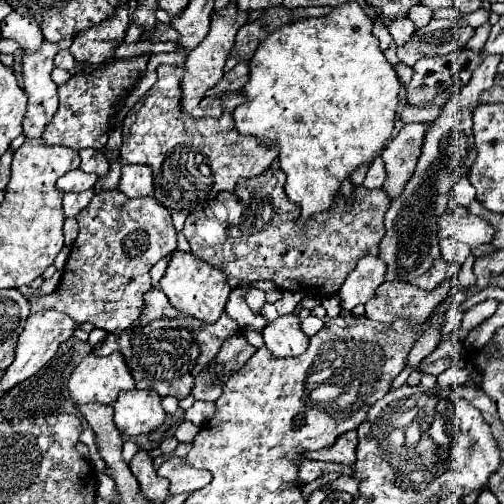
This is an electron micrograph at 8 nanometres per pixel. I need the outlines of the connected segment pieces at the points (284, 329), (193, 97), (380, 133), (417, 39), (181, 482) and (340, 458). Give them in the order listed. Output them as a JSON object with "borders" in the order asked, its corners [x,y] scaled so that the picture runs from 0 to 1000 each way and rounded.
{"borders":[[[[562,625],[530,645],[522,653],[522,673],[538,704],[554,712],[597,704],[613,685],[613,669],[597,657],[593,629],[585,625]]],[[[454,6],[450,18],[427,22],[419,30],[419,58],[415,58],[411,73],[375,105],[371,125],[367,125],[367,149],[363,149],[359,173],[363,173],[363,212],[371,216],[375,228],[383,228],[383,232],[407,228],[407,220],[395,216],[395,200],[442,153],[442,129],[446,129],[446,117],[450,117],[450,109],[466,85],[466,65],[486,46],[490,46],[490,22],[466,18],[466,6]]],[[[685,6],[677,14],[665,14],[657,22],[657,30],[625,34],[625,38],[601,38],[593,46],[573,46],[573,50],[550,58],[546,65],[538,65],[530,77],[522,77],[514,85],[514,93],[498,117],[494,137],[498,137],[494,165],[482,173],[490,200],[466,216],[466,256],[474,264],[502,264],[506,272],[514,272],[526,284],[554,284],[554,327],[558,327],[558,339],[569,347],[565,383],[569,383],[573,399],[597,415],[593,438],[605,442],[621,423],[637,423],[637,419],[657,415],[657,407],[665,403],[665,395],[677,379],[677,363],[685,355],[692,355],[696,343],[704,335],[712,335],[716,327],[724,327],[724,323],[732,327],[764,296],[768,280],[776,276],[784,240],[788,240],[788,208],[792,208],[792,185],[796,185],[792,153],[780,141],[780,133],[772,129],[772,121],[764,117],[760,101],[752,97],[752,77],[740,69],[740,42],[720,26],[720,18],[708,6]]],[[[855,38],[851,50],[823,58],[815,77],[788,93],[788,113],[804,129],[819,133],[843,109],[887,109],[911,101],[938,73],[938,58],[915,42]]],[[[335,907],[315,931],[312,931],[315,946],[335,950],[335,974],[343,982],[351,978],[379,978],[387,970],[407,966],[419,954],[419,938],[407,931],[383,931],[367,919],[367,911],[359,907]]],[[[688,855],[665,871],[665,879],[641,895],[605,895],[613,911],[661,915],[661,919],[700,919],[708,887],[708,855]]]]}

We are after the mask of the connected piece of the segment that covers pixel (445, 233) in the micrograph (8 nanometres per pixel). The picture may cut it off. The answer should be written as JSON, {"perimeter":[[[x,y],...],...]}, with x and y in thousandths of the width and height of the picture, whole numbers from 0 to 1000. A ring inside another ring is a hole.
{"perimeter":[[[895,423],[871,435],[871,470],[899,470],[935,490],[950,482],[970,482],[978,474],[978,462],[978,450],[946,427],[911,431],[907,423]]]}

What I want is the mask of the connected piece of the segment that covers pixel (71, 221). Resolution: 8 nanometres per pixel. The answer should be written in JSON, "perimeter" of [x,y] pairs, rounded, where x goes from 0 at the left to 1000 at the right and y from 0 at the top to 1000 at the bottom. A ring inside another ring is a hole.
{"perimeter":[[[131,433],[125,446],[129,486],[141,488],[155,468],[155,444],[149,433]]]}

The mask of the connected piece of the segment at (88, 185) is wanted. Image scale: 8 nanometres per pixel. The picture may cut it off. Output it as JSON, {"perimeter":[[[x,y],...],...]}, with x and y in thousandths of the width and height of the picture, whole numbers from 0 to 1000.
{"perimeter":[[[149,335],[149,339],[137,339],[137,343],[129,343],[125,351],[113,355],[113,375],[121,383],[137,383],[137,379],[157,383],[157,379],[185,375],[188,359],[192,359],[188,347],[177,347],[177,343],[165,343],[165,339]]]}

